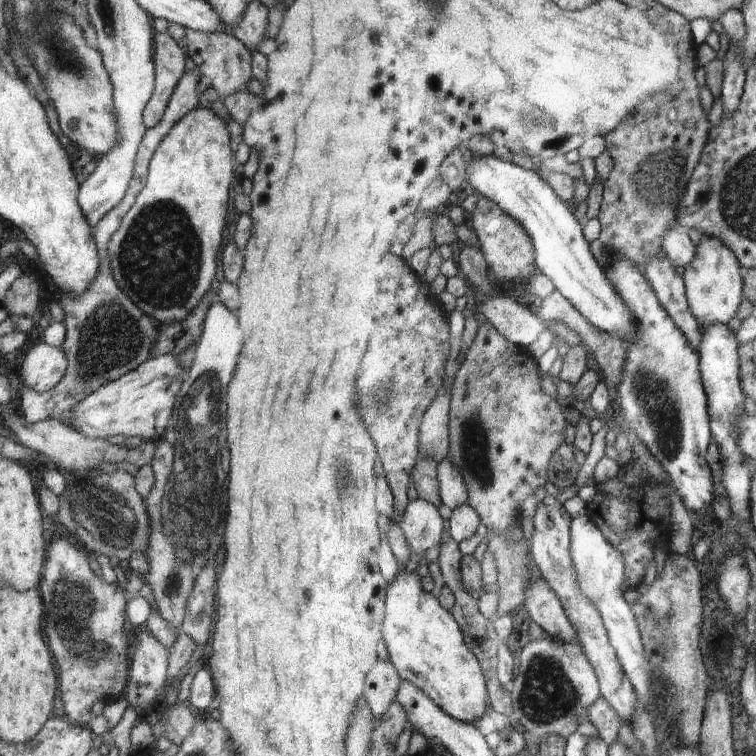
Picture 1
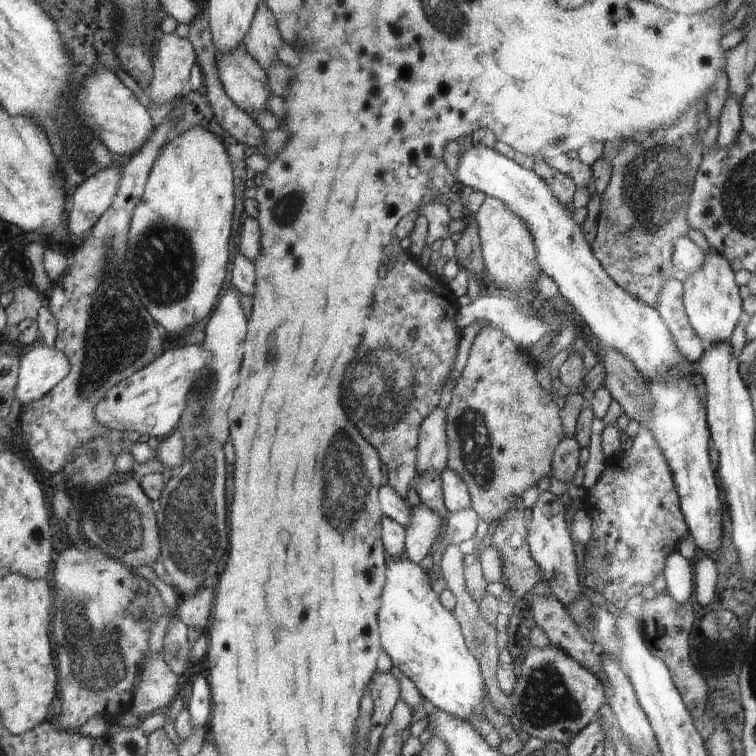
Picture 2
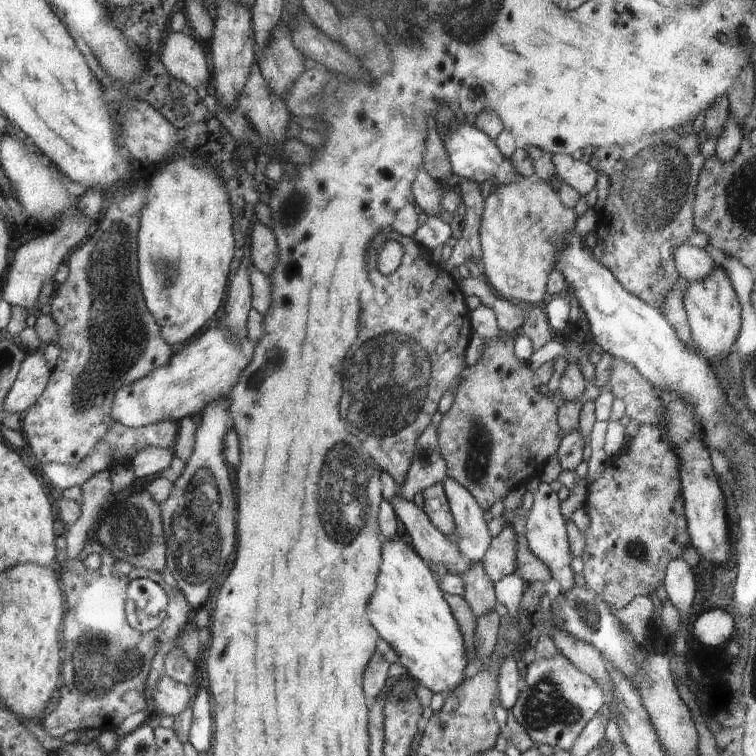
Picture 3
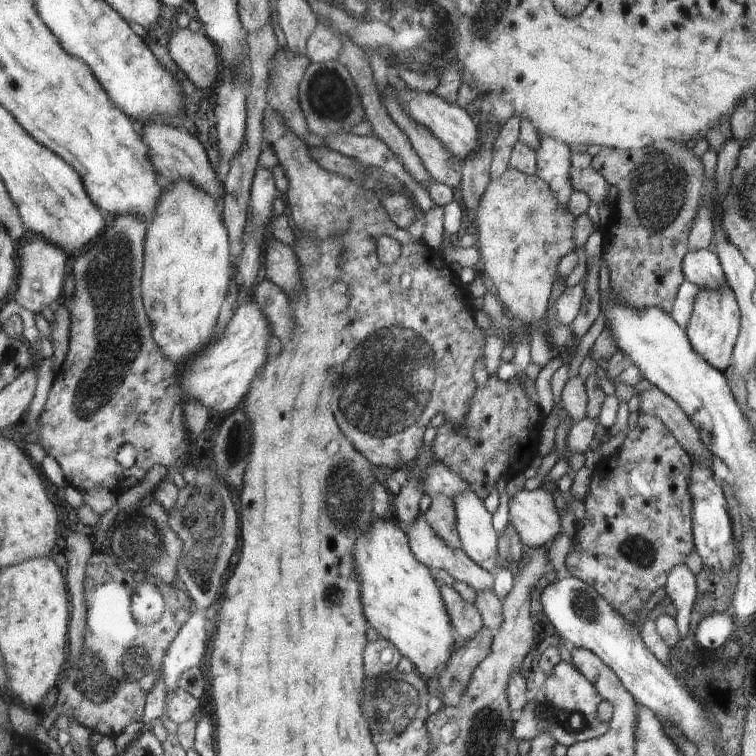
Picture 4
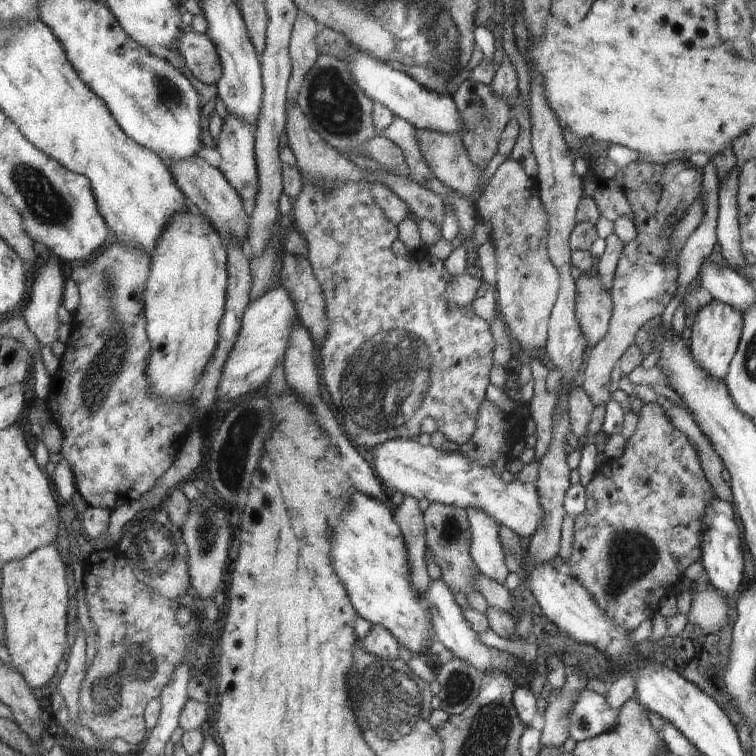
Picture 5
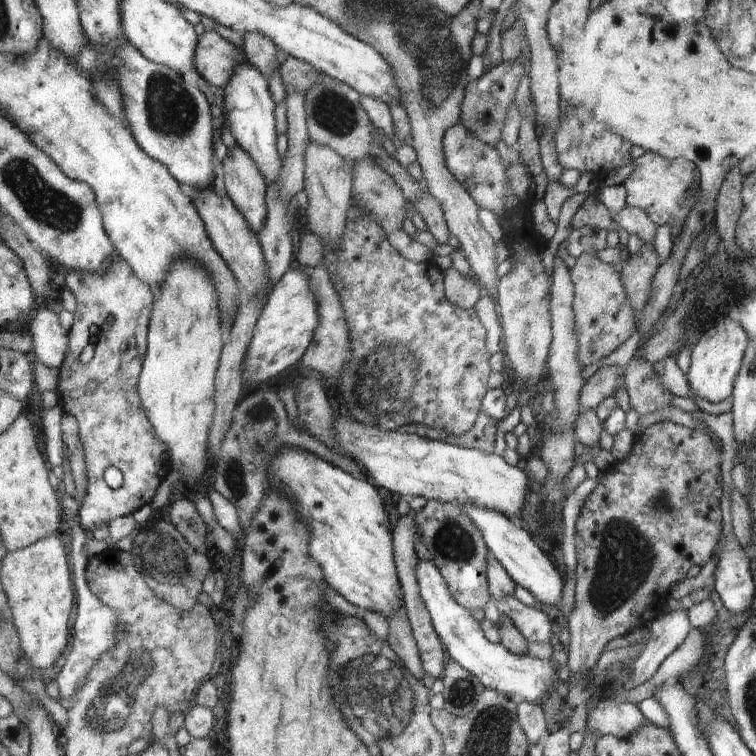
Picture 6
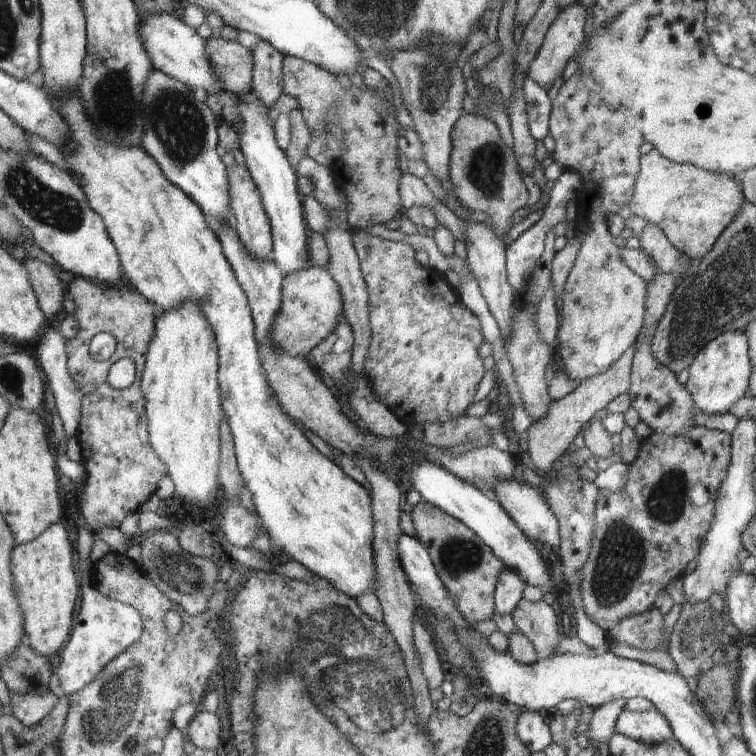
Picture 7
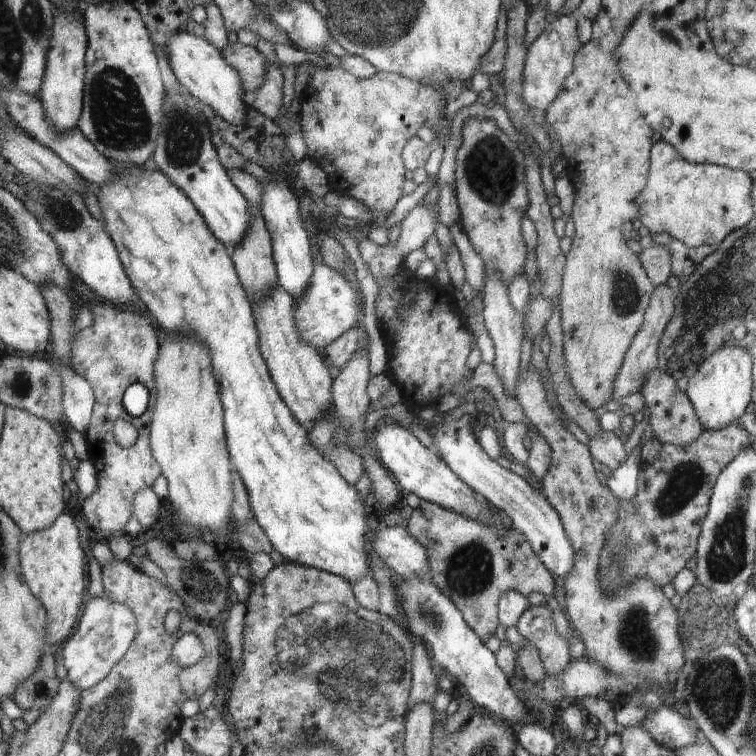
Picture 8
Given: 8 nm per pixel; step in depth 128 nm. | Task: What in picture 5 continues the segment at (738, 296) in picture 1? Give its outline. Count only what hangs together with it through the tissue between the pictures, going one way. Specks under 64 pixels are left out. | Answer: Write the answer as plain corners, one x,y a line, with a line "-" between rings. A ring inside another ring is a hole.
711,300
708,304
699,308
691,326
691,348
692,358
696,364
708,372
714,380
725,381
730,373
731,362
735,358
736,350
739,348
740,338
743,336
743,314
738,314
736,308

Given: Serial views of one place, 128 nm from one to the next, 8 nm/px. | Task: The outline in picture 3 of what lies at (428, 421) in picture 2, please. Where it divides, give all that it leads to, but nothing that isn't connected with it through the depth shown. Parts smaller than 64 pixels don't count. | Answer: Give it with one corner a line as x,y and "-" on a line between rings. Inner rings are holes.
426,426
414,444
414,460
407,472
404,484
399,486
400,494
406,500
413,500
418,492
423,492
447,477
447,462
439,447
437,427

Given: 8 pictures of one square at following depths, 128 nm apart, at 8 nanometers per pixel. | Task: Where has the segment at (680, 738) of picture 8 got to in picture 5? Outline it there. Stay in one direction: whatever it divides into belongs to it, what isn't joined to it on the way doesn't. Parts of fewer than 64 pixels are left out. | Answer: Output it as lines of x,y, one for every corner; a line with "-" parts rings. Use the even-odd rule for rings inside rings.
584,688
570,710
568,736
576,742
610,732
618,724
620,709
614,710
607,698

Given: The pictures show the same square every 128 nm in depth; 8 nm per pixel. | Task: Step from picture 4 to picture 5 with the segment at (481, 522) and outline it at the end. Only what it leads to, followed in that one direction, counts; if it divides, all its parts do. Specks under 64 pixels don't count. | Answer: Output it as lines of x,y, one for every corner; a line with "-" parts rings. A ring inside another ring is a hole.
466,508
468,511
468,528
471,530
471,557
476,568
490,580
504,584
510,573
504,560
505,551
500,544
499,525
478,508

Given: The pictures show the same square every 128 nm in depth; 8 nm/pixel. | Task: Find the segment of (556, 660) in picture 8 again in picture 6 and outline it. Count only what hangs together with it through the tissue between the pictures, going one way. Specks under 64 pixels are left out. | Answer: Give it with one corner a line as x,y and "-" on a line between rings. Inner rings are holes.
512,595
494,602
503,615
512,619
527,642
546,644
550,640
552,628
550,628
550,618
544,610
538,610
537,606
526,606

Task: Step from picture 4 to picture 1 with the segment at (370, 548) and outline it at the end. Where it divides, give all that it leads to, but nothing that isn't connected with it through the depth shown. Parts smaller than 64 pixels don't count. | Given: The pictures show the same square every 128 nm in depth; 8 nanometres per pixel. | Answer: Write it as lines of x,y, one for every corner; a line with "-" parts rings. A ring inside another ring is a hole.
403,567
398,571
396,580
392,581
387,594
387,617
383,622
383,637
389,652
389,660
394,664
401,679
408,680
425,692
446,714
454,720
476,724
486,716
490,708
490,695
486,692
483,670
480,670
475,653
464,646
462,627
452,618
450,612
442,608
439,599
422,590
422,584
416,572
408,572

